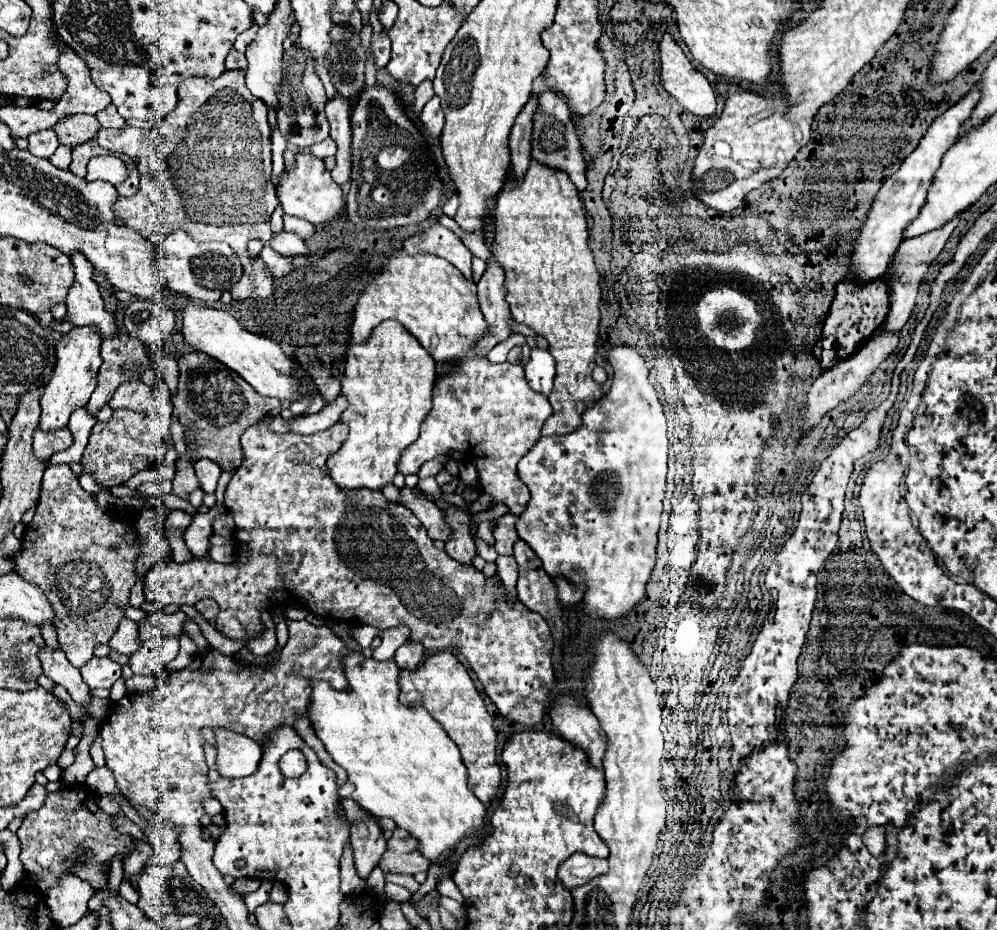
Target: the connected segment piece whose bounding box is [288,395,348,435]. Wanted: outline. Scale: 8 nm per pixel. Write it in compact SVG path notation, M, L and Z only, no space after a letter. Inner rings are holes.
M338 395L338 399L332 401L330 405L326 405L322 411L314 413L314 415L308 415L308 417L298 417L294 421L288 421L292 425L292 433L310 435L310 433L324 431L324 429L332 427L340 419L346 405L348 405L348 401L344 399L344 395Z

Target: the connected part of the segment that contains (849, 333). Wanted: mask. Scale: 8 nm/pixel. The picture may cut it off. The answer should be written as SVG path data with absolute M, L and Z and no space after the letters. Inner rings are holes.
M884 277L866 285L840 281L836 285L836 297L824 321L822 339L814 345L814 357L818 359L820 369L828 371L840 359L852 355L852 351L856 351L856 347L860 347L860 343L864 343L864 339L868 339L868 335L872 335L884 323L886 313L888 313L888 285Z

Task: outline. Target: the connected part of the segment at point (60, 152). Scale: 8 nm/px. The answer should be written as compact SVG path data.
M60 145L60 147L56 149L56 153L50 157L50 161L52 161L56 167L60 167L60 169L68 169L68 165L70 165L70 147Z

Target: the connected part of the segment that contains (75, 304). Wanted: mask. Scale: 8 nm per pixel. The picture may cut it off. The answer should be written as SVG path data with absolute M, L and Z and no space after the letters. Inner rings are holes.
M78 251L76 255L70 255L70 259L72 267L76 269L76 279L68 291L68 311L64 319L72 325L98 327L98 333L104 339L116 335L116 317L104 309L104 299L100 297L100 289L92 279L92 263L88 263L88 259L84 259L84 255Z

